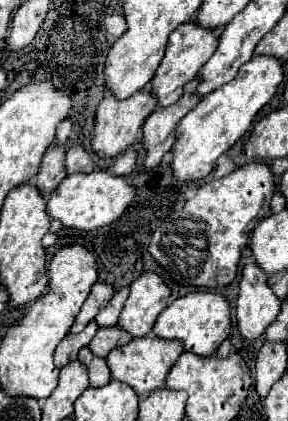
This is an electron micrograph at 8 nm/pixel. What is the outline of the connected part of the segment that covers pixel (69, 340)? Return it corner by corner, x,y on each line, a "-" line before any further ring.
90,321
88,327
86,327
82,333
78,333
78,335
66,335
66,337
60,341
60,345
56,347
54,363
56,363
58,367
64,367
68,361
76,359
80,347
88,345
88,343
92,341
92,337
96,335
96,331
98,331
98,325
96,325
94,321

